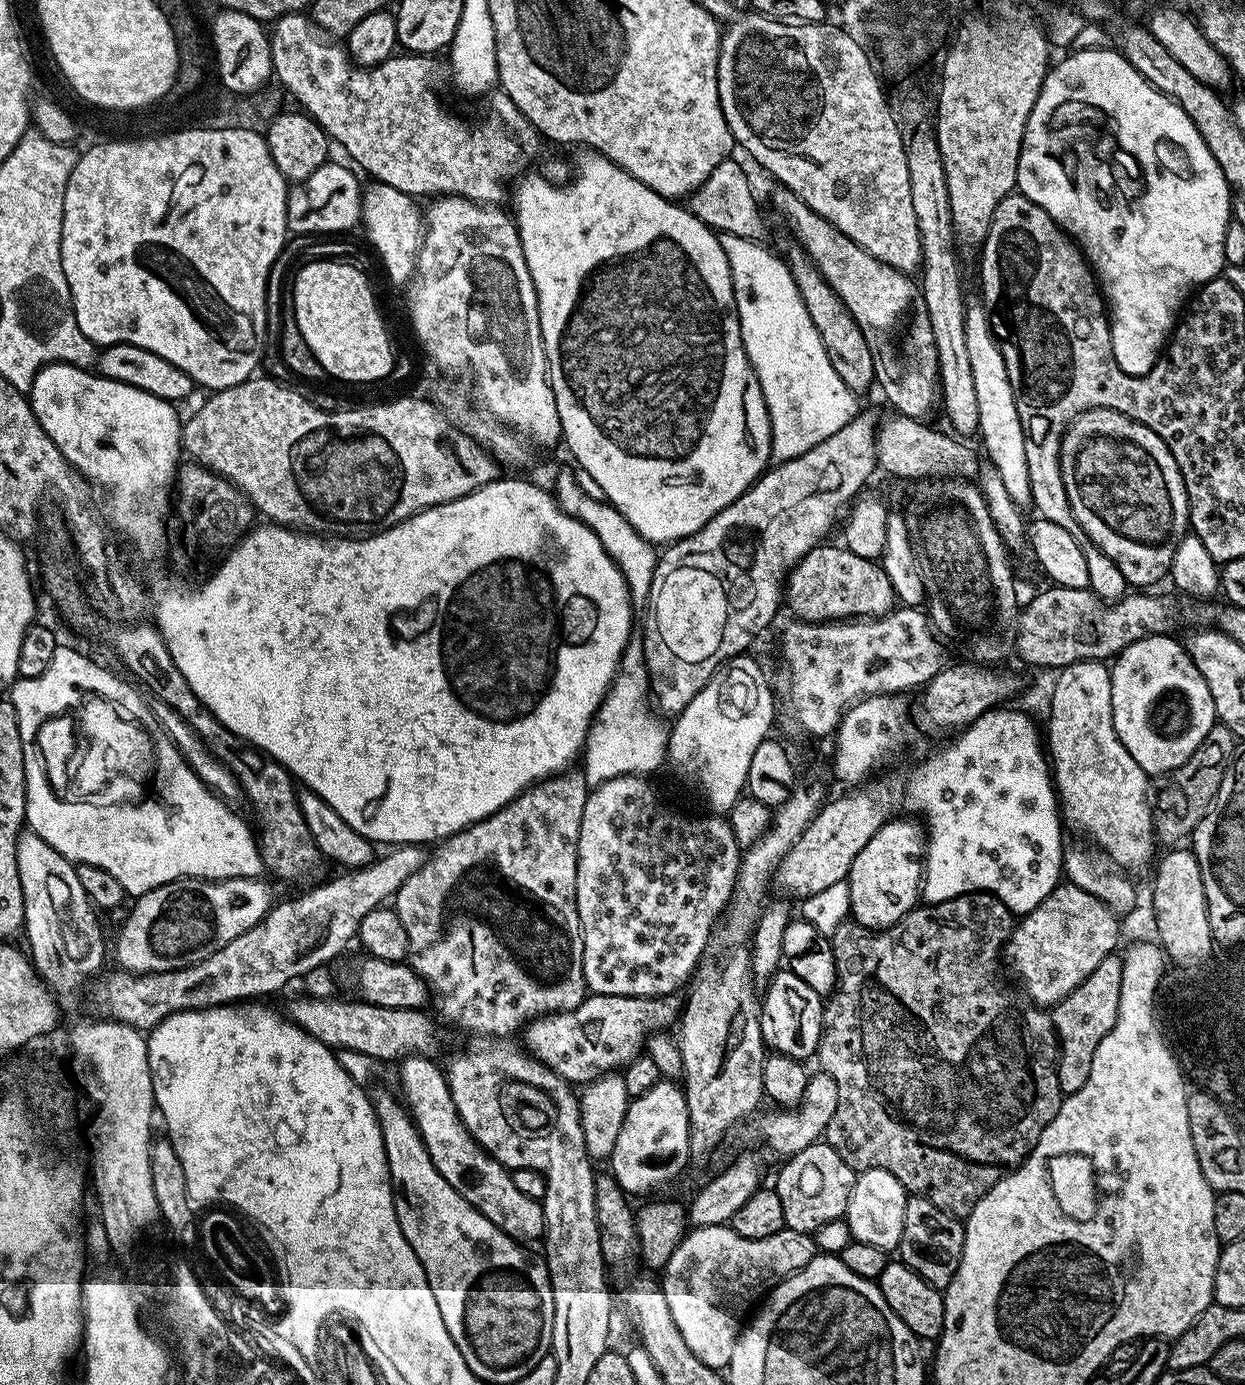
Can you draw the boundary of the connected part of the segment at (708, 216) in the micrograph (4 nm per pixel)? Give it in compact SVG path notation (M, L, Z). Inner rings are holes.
M729 158L714 166L714 174L698 186L698 190L693 192L690 197L690 210L698 217L703 224L720 234L734 234L738 238L746 238L757 242L763 241L764 236L764 216L760 213L760 204L756 201L756 196L752 193L752 184L748 181L748 176L744 173L742 165L736 158Z

